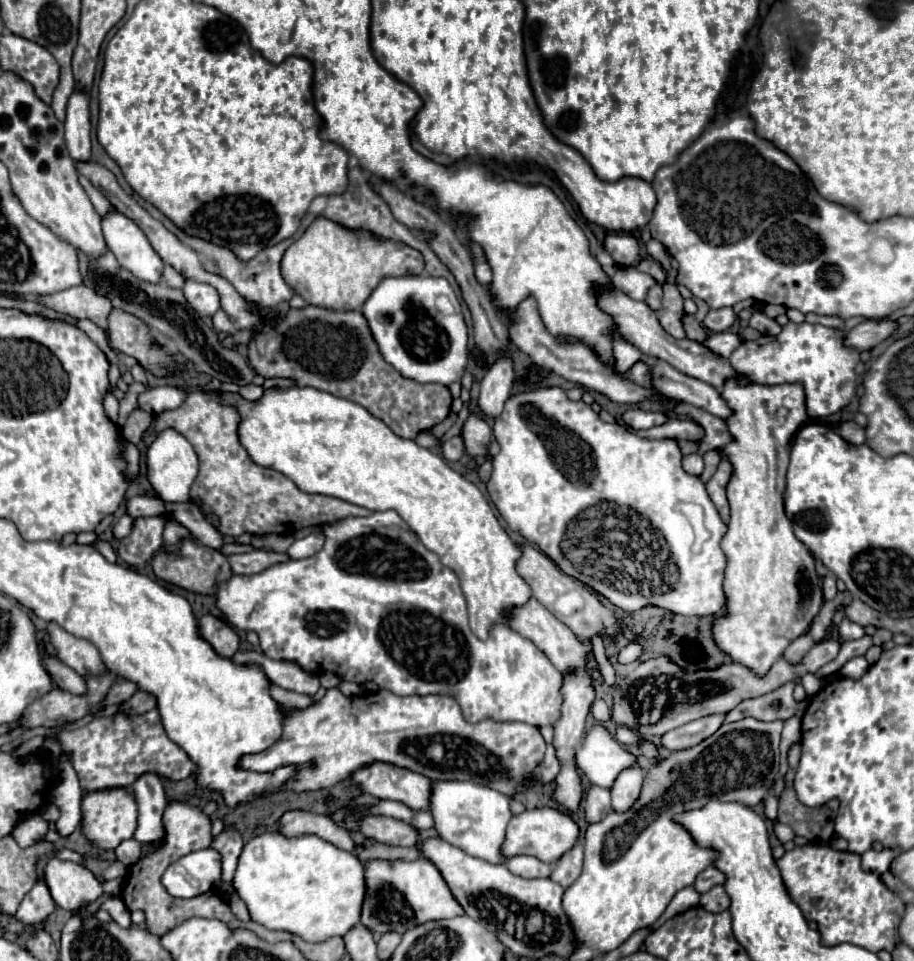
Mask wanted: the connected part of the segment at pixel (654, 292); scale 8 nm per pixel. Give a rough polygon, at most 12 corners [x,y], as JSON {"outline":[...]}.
{"outline":[[650,287],[646,303],[654,311],[662,309],[662,287]]}

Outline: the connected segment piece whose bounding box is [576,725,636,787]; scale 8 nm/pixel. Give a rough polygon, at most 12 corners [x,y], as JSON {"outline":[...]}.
{"outline":[[602,725],[576,751],[590,783],[612,787],[634,755]]}

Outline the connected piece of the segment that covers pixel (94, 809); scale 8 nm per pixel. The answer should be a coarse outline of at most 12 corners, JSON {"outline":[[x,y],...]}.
{"outline":[[124,789],[82,799],[84,835],[114,849],[136,831]]}

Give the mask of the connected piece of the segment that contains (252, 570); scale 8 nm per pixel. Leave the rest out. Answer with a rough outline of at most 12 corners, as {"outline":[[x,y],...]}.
{"outline":[[270,549],[228,557],[232,573],[244,577],[290,559]]}

